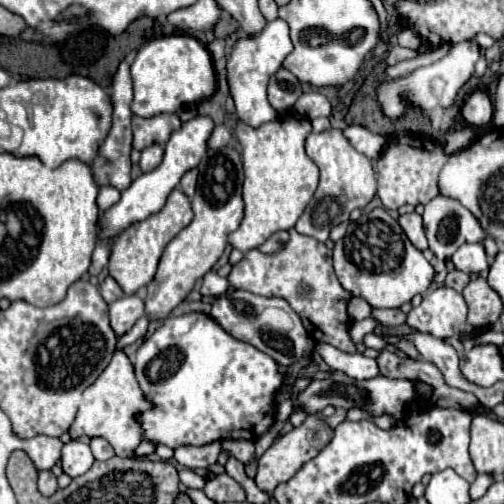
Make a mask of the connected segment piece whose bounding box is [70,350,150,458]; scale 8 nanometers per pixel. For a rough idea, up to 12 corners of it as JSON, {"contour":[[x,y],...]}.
{"contour":[[114,352],[82,394],[70,438],[104,438],[116,456],[142,442],[148,410],[128,356]]}

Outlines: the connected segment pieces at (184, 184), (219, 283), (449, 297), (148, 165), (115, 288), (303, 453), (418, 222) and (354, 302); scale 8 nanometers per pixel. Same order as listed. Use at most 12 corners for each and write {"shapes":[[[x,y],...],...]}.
{"shapes":[[[188,170],[178,188],[194,198],[198,170]],[[214,270],[204,276],[202,294],[222,296],[230,288],[224,276]],[[438,288],[408,312],[416,332],[448,338],[466,332],[466,302]],[[160,144],[142,150],[142,172],[154,170],[164,156]],[[106,276],[100,294],[108,304],[124,296],[116,280]],[[318,414],[278,436],[254,478],[272,494],[332,440]],[[412,212],[400,216],[400,226],[408,240],[426,250],[422,216]],[[350,300],[348,316],[354,322],[368,318],[372,312],[366,300]]]}

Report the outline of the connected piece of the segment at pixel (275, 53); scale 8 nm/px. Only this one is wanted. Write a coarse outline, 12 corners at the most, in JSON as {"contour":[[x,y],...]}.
{"contour":[[284,20],[240,38],[228,58],[236,114],[262,126],[278,112],[266,86],[294,50]]}

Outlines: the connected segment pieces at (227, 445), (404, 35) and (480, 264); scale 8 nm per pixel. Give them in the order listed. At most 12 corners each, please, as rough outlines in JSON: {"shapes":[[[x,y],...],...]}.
{"shapes":[[[224,440],[222,450],[242,464],[254,460],[254,442]],[[410,28],[398,32],[398,44],[420,48],[420,36]],[[482,244],[460,246],[452,262],[466,274],[488,270]]]}

